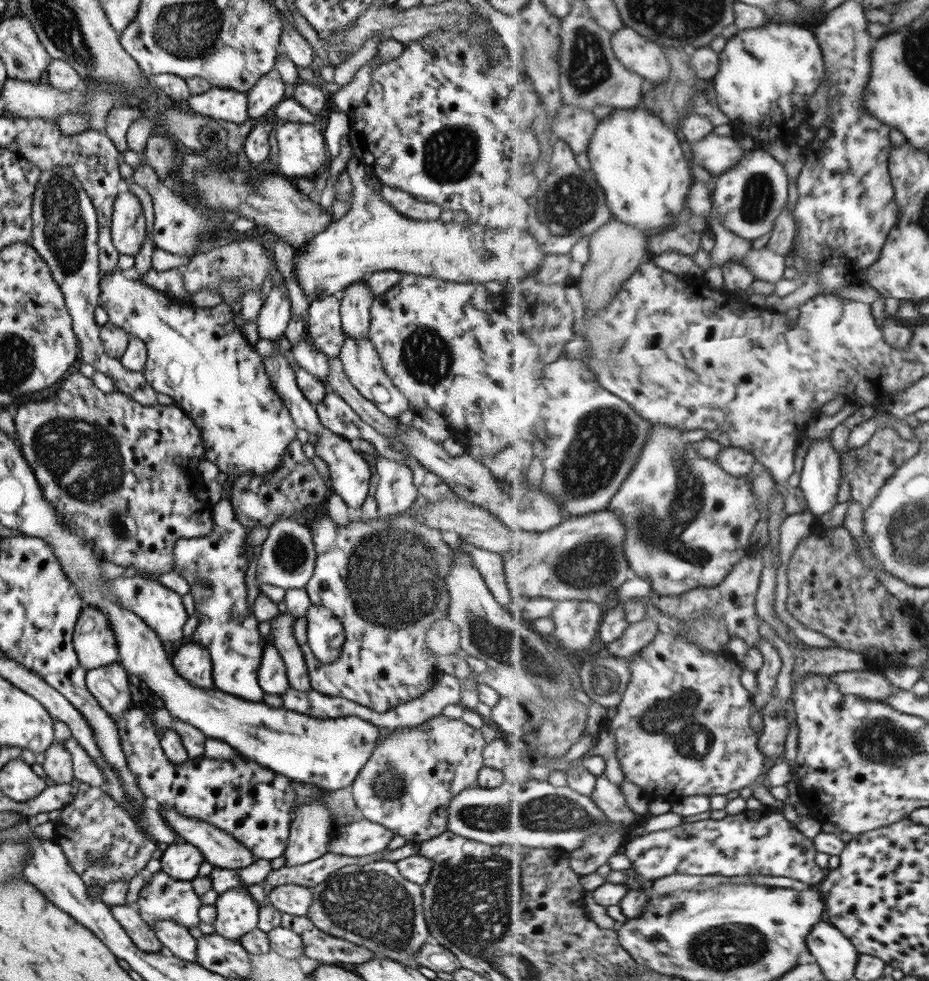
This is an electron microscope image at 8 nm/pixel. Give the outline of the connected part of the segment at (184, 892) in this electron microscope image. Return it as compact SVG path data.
M159 870L151 875L147 885L142 885L139 888L134 906L139 916L151 930L153 930L154 924L160 920L172 920L175 924L179 924L188 930L197 926L199 919L196 912L201 905L200 896L193 892L190 881L175 880Z

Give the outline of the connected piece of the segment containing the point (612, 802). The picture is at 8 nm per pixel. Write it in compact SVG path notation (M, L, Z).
M601 773L595 777L597 784L591 798L598 804L598 807L613 823L633 824L637 820L637 815L627 806L627 800L619 786L611 782L607 774Z

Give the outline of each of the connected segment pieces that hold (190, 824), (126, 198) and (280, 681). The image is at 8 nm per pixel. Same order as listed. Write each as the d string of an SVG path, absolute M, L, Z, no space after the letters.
M158 806L158 815L185 843L196 846L205 861L221 869L245 868L253 862L252 854L230 834L208 822L189 818L173 809Z
M123 187L113 199L110 239L119 255L135 257L145 236L145 219L139 200Z
M265 644L256 672L258 685L264 693L281 696L290 686L284 662L272 644Z

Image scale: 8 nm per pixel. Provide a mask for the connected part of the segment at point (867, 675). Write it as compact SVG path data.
M872 669L865 671L847 671L830 675L830 680L838 684L843 694L855 694L865 699L885 700L889 695L896 693L897 688Z

